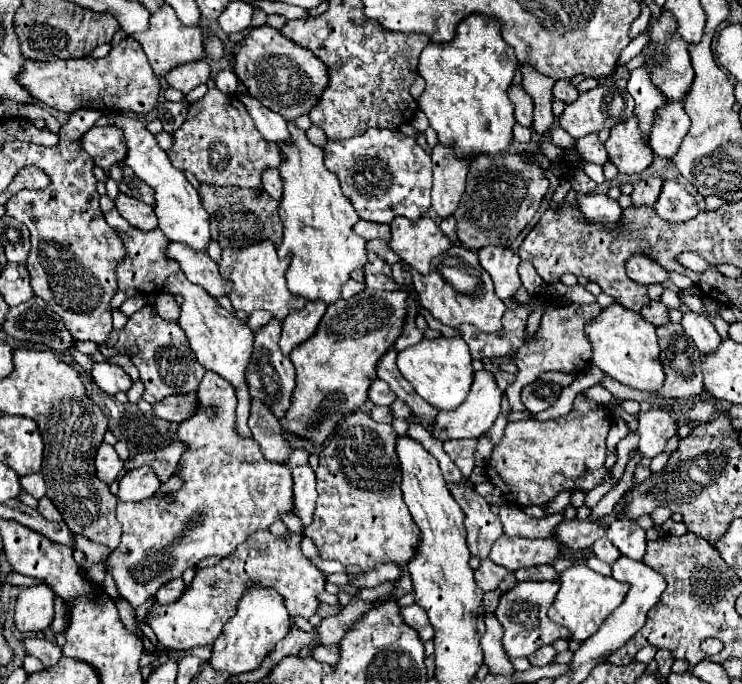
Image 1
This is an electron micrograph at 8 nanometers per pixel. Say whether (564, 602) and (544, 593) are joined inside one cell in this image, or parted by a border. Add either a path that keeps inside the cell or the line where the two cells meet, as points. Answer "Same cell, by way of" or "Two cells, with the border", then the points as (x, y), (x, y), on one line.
Two cells, with the border (558, 581), (560, 587), (553, 604), (548, 608), (548, 616), (556, 624), (568, 629), (568, 632), (570, 632), (569, 641)

